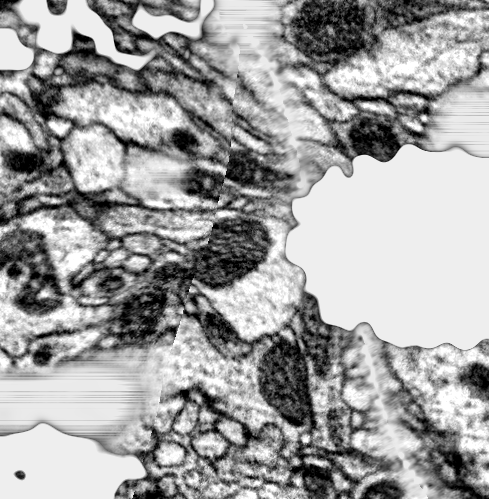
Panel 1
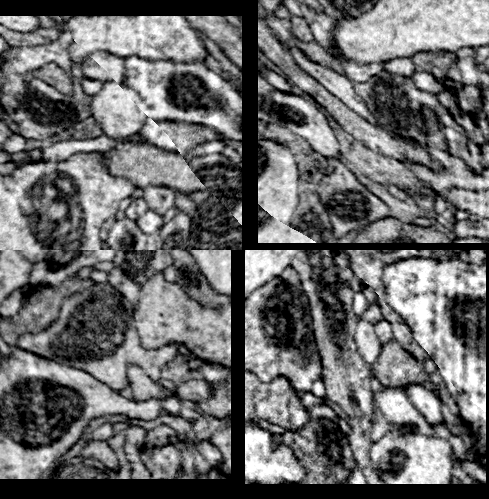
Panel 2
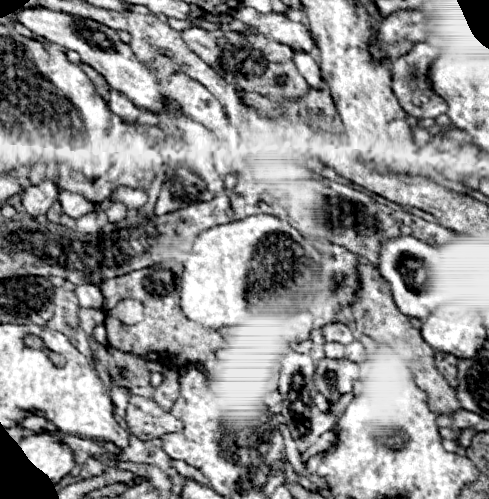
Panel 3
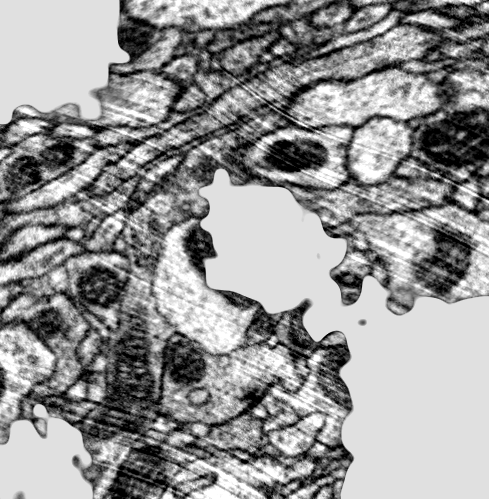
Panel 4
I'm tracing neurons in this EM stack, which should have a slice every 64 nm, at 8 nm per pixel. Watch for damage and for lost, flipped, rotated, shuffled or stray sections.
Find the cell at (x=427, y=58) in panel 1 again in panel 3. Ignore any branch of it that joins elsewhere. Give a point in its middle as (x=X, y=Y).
(x=340, y=27)

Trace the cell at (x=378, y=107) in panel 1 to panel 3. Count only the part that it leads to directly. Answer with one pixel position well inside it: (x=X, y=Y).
(x=272, y=25)

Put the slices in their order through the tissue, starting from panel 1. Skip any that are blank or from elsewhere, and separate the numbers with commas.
1, 2, 4, 3

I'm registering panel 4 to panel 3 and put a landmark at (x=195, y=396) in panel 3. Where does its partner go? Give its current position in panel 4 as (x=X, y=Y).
(x=295, y=390)

